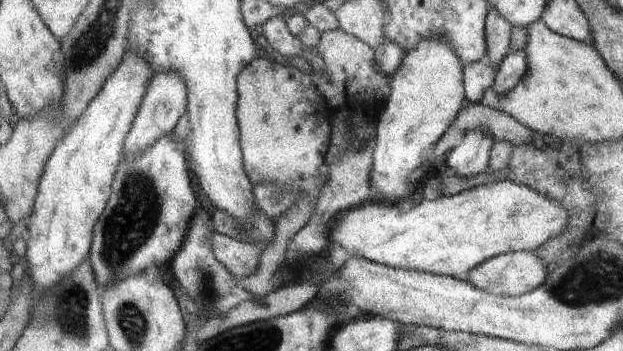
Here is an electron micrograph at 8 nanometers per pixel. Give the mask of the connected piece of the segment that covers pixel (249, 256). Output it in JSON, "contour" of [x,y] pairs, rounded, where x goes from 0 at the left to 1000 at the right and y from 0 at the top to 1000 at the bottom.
{"contour":[[[352,661],[339,684],[348,738],[376,783],[384,792],[401,789],[414,761],[422,761],[414,741],[421,704],[400,687],[384,687]]]}

